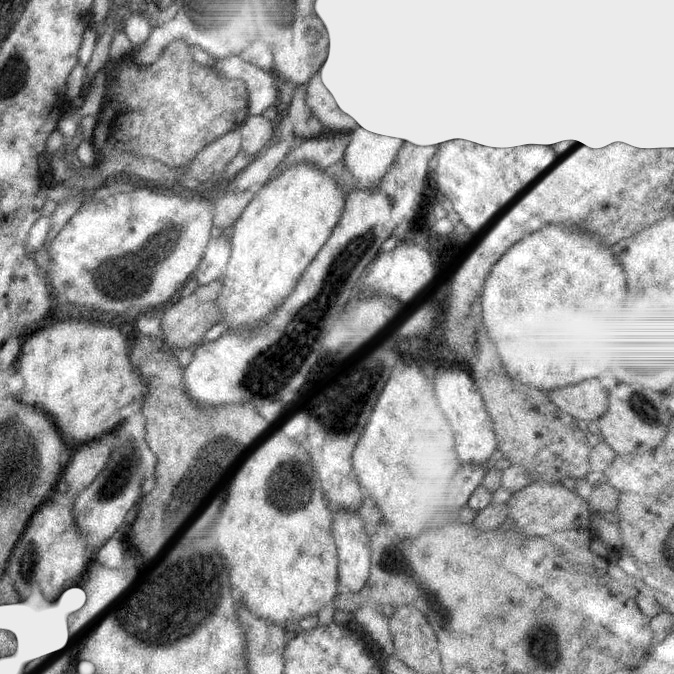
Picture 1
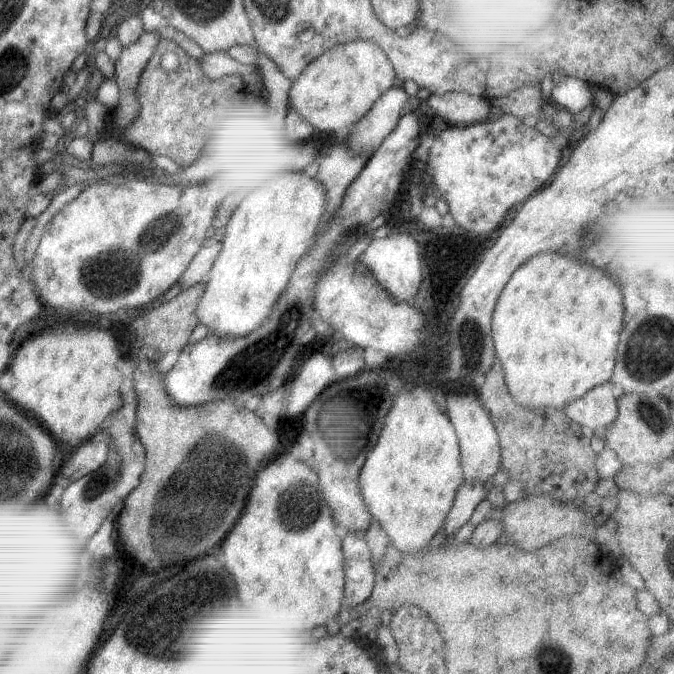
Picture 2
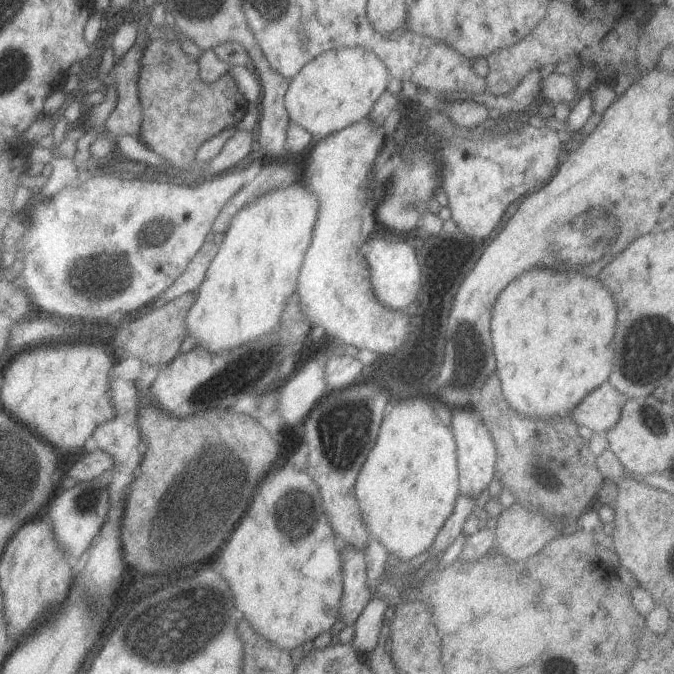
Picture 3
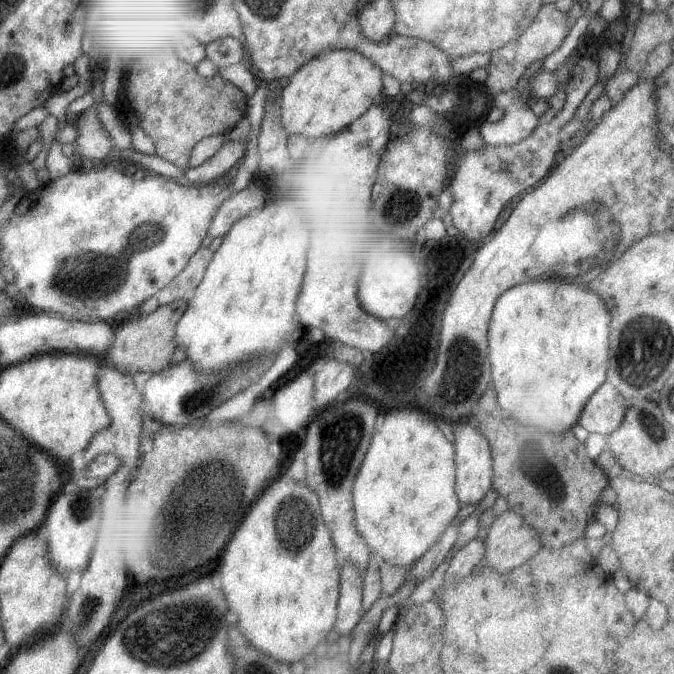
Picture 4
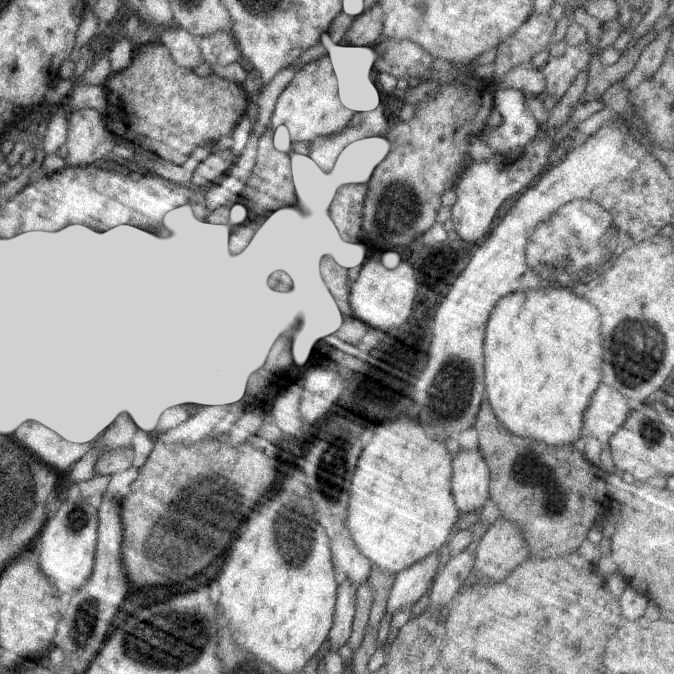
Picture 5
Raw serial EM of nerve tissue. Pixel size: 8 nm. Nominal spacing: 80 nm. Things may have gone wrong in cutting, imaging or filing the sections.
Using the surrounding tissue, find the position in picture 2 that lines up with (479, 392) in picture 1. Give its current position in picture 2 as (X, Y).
(488, 402)

